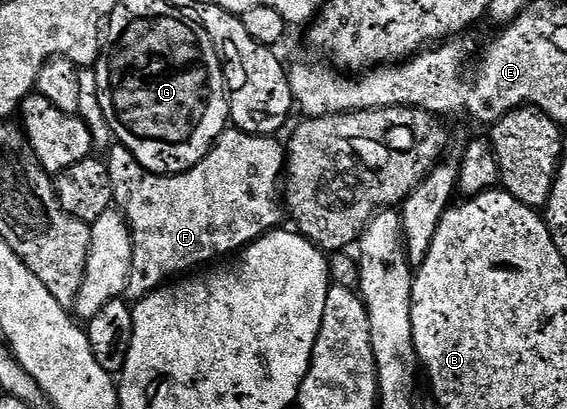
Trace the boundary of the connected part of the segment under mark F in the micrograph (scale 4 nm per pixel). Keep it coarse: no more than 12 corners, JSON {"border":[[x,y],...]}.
{"border":[[226,129],[182,175],[107,151],[130,300],[282,226],[287,151]]}

